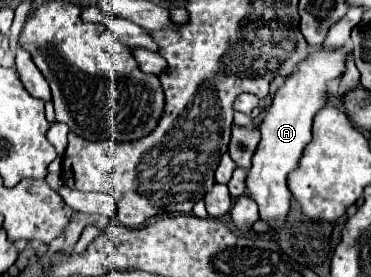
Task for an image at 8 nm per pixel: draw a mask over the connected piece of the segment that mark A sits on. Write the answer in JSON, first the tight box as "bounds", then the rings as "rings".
{"bounds":[247,46,351,230],"rings":[[[341,46],[341,48],[319,48],[319,50],[309,52],[309,56],[295,66],[295,70],[285,78],[283,86],[275,92],[273,102],[271,102],[271,106],[269,106],[269,110],[267,110],[267,114],[265,114],[261,126],[259,126],[261,142],[259,142],[259,146],[255,150],[253,166],[251,166],[249,176],[247,176],[247,194],[251,194],[253,200],[257,202],[261,220],[267,220],[275,230],[285,224],[285,218],[287,218],[287,212],[289,212],[289,206],[291,206],[291,192],[287,188],[287,174],[297,168],[299,158],[303,154],[303,148],[311,140],[311,122],[313,122],[313,116],[317,114],[319,108],[325,106],[325,102],[329,98],[327,84],[331,80],[343,76],[345,62],[347,62],[347,56],[349,54],[351,54],[351,48],[349,46]]]}

